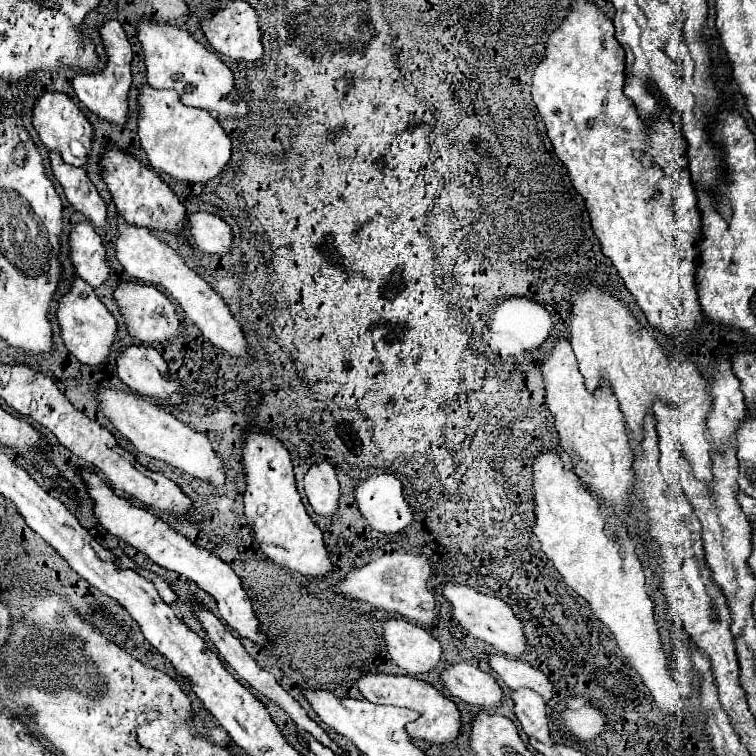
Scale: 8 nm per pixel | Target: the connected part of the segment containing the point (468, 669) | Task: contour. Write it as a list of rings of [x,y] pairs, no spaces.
[[[452,665],[440,675],[440,679],[454,697],[478,709],[494,709],[502,703],[502,687],[498,681],[474,665]]]

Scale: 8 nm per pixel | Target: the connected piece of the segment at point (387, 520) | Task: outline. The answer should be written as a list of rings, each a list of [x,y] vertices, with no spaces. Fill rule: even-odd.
[[[374,475],[356,489],[356,501],[370,527],[382,533],[404,531],[414,521],[414,511],[404,497],[404,487],[394,475]]]

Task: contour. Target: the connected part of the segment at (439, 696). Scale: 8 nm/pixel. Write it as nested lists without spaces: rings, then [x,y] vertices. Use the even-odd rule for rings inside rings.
[[[368,673],[368,675],[362,675],[358,679],[358,689],[372,703],[406,707],[406,709],[420,713],[420,717],[416,721],[406,725],[408,735],[414,739],[424,739],[430,743],[448,743],[448,741],[456,741],[460,735],[462,715],[460,715],[458,705],[426,681],[420,681],[416,677],[410,677],[410,675],[382,675],[382,673],[370,675]]]

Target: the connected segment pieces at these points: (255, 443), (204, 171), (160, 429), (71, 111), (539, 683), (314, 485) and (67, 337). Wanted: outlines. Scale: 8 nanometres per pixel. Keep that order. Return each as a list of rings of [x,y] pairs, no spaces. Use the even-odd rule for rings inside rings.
[[[248,437],[248,441],[244,443],[244,469],[246,469],[246,493],[244,493],[244,515],[248,521],[248,527],[252,531],[254,543],[260,543],[260,549],[276,563],[302,573],[308,579],[324,579],[328,577],[336,565],[332,563],[330,551],[326,549],[324,543],[324,533],[316,527],[316,523],[308,517],[300,495],[296,491],[296,481],[294,481],[294,473],[292,473],[292,461],[290,461],[290,453],[284,449],[284,445],[274,439],[274,437]]]
[[[148,85],[140,91],[138,101],[138,137],[156,171],[164,171],[178,181],[208,183],[226,167],[232,157],[232,141],[208,111],[182,105],[176,91],[156,91]]]
[[[98,389],[98,399],[100,399],[100,409],[102,413],[116,425],[116,429],[130,439],[130,443],[144,455],[150,455],[154,459],[160,459],[176,469],[182,469],[184,473],[210,481],[214,485],[224,485],[226,473],[224,473],[224,463],[220,459],[220,453],[214,451],[210,439],[188,425],[184,425],[180,419],[174,415],[166,413],[164,409],[156,407],[150,401],[144,401],[132,393],[120,393],[112,389]]]
[[[44,93],[36,105],[34,105],[34,127],[42,139],[42,143],[50,151],[60,151],[64,163],[86,167],[88,155],[92,151],[94,141],[94,129],[90,121],[84,117],[84,113],[72,103],[72,99],[66,93]]]
[[[490,655],[490,667],[502,677],[502,681],[510,689],[528,687],[528,689],[540,693],[546,701],[550,701],[556,693],[548,675],[544,675],[540,669],[536,669],[530,663],[524,663],[520,659],[508,659],[504,655]]]
[[[324,461],[308,469],[304,477],[304,491],[306,491],[310,507],[318,515],[332,517],[338,511],[340,485],[338,485],[334,467],[330,463]]]
[[[76,279],[70,291],[60,299],[58,305],[58,323],[62,329],[62,339],[68,351],[86,365],[100,365],[110,355],[112,343],[116,341],[118,333],[118,319],[100,303],[100,299],[94,295],[94,289],[84,283],[82,279]]]

